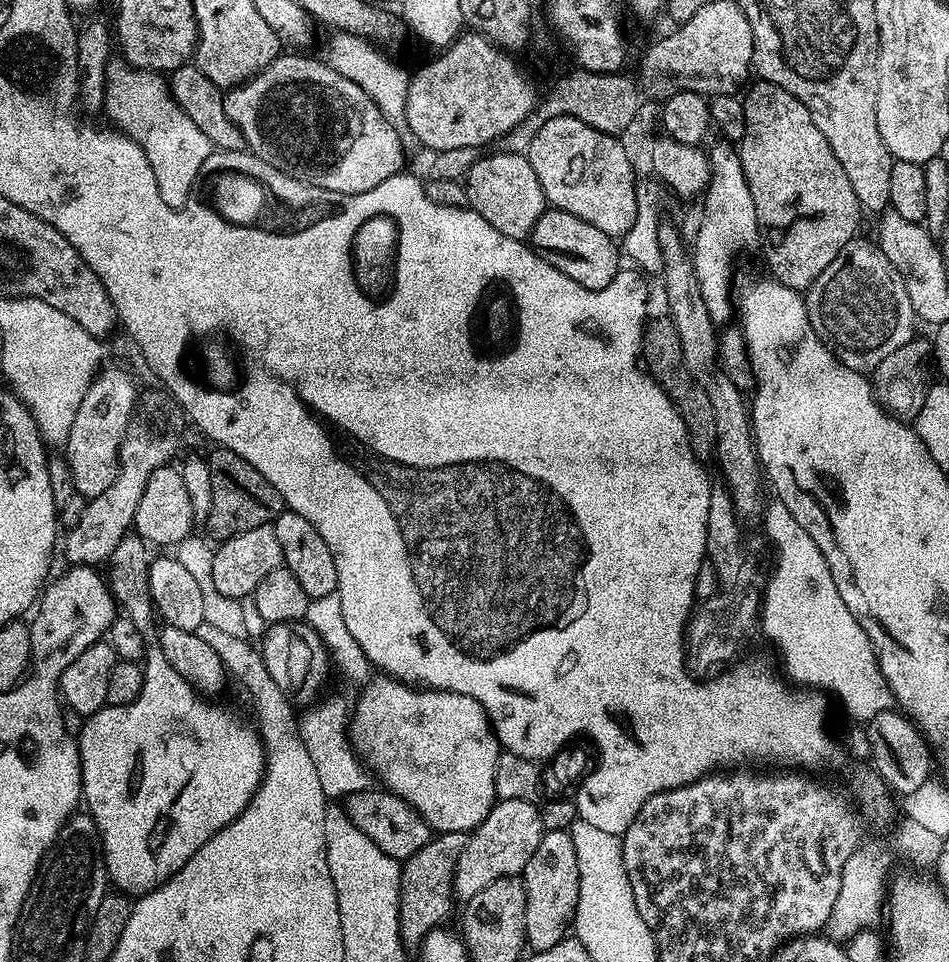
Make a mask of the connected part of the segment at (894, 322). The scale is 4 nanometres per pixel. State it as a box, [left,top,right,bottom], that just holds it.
[803,238,918,370]

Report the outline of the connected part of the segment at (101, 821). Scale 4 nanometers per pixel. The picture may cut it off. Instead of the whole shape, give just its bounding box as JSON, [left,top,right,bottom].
[78,652,266,898]

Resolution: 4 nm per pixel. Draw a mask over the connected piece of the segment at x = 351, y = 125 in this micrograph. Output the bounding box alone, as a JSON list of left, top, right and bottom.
[224,56,405,196]

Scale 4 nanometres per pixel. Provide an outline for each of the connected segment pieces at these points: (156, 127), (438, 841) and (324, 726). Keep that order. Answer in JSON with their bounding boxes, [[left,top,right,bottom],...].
[[103,58,214,208],[400,832,467,946],[300,700,370,798]]

